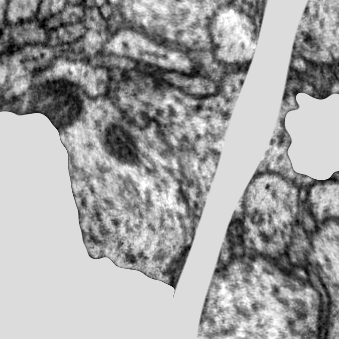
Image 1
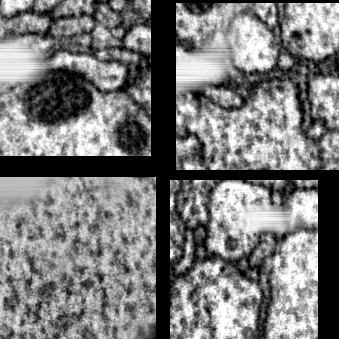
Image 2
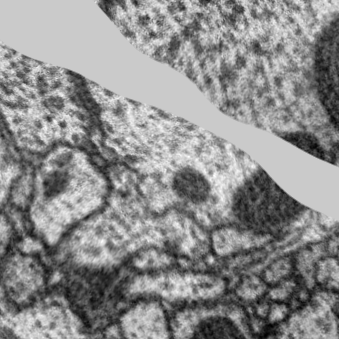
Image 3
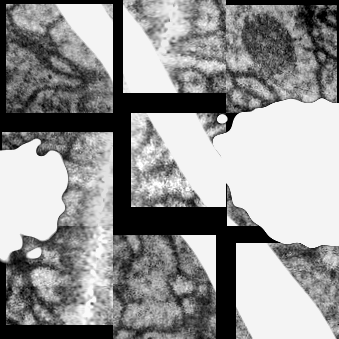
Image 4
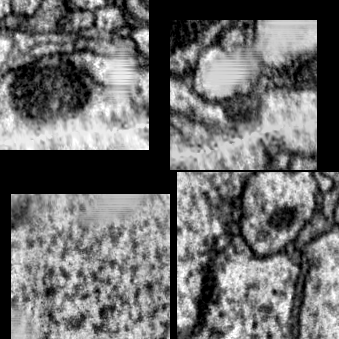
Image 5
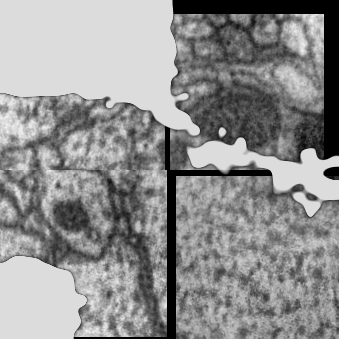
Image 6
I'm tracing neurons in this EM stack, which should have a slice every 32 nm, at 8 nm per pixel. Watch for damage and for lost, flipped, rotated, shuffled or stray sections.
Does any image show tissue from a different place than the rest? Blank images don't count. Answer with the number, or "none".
4

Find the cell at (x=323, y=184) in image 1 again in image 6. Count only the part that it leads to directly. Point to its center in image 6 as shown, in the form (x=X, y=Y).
(x=0, y=207)

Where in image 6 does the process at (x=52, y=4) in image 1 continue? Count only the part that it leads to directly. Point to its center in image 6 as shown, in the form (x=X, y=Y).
(x=263, y=31)

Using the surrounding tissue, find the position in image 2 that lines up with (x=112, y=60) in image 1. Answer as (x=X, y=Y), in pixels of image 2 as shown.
(x=124, y=55)

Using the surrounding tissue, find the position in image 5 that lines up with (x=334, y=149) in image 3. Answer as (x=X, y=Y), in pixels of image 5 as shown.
(x=0, y=84)

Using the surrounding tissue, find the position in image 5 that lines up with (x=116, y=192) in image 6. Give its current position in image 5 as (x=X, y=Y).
(x=237, y=194)

